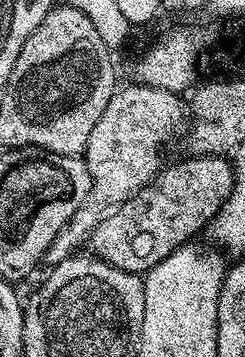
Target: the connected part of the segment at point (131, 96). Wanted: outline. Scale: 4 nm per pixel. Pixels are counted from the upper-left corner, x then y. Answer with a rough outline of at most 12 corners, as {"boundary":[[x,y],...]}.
{"boundary":[[120,86],[89,133],[91,191],[45,256],[72,258],[161,170],[185,103]]}

